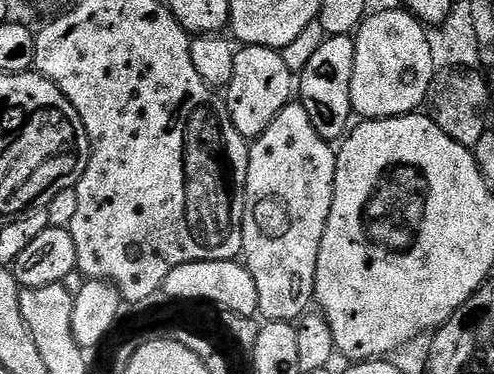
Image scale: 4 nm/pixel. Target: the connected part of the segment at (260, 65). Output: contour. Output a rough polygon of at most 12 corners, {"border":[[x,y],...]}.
{"border":[[241,46],[224,91],[231,124],[258,138],[295,98],[282,51]]}

